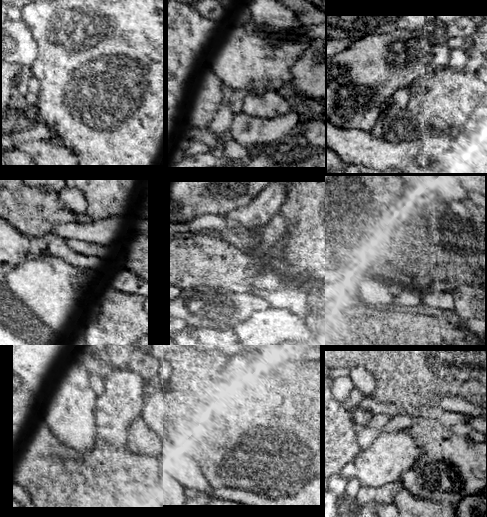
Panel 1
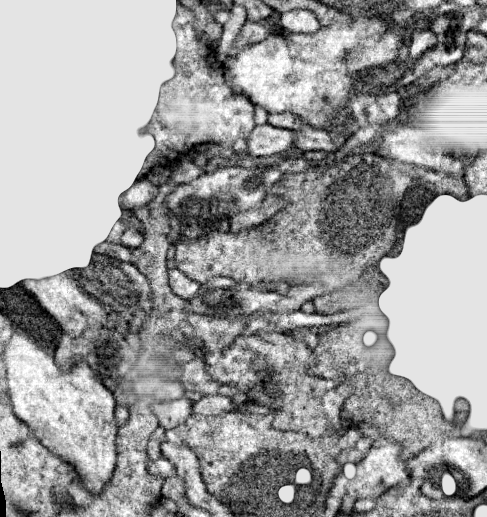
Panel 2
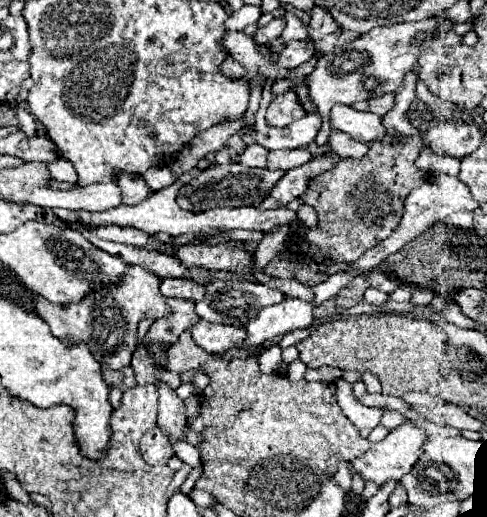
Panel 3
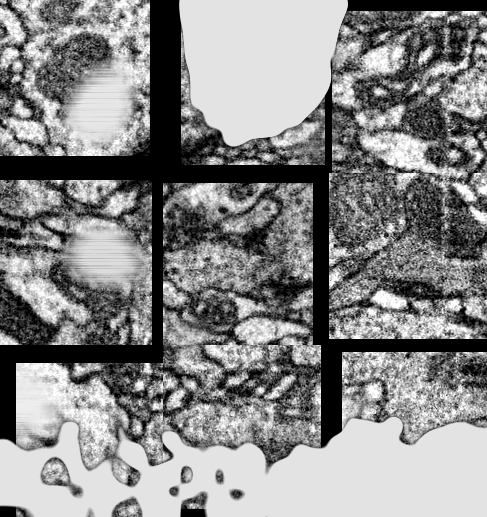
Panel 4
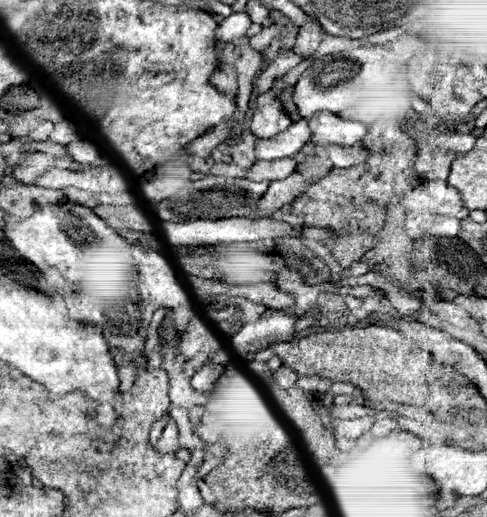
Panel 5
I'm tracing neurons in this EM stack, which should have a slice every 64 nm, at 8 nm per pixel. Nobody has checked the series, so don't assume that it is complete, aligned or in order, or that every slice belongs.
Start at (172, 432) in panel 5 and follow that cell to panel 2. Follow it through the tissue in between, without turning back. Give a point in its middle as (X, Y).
(161, 469)

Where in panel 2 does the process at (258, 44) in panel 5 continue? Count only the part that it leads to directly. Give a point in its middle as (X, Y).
(252, 32)

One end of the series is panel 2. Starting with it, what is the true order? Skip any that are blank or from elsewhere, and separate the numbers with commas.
2, 4, 1, 3, 5

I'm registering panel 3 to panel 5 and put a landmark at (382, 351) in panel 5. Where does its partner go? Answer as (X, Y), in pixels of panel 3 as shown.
(397, 340)

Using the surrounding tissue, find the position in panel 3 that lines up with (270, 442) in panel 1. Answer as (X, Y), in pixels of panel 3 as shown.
(280, 466)

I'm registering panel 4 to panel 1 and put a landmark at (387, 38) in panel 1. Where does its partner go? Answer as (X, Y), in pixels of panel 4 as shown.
(411, 34)

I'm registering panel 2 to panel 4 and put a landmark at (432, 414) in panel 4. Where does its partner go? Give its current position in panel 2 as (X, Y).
(415, 407)

